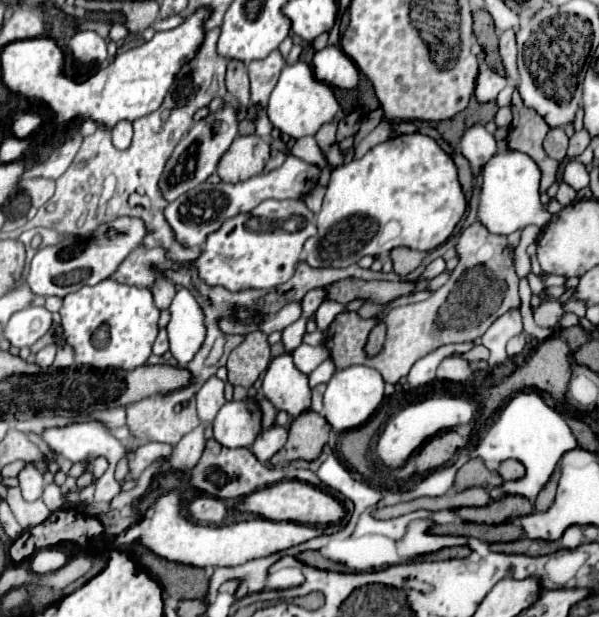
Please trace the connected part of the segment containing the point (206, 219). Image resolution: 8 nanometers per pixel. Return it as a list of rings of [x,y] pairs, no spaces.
[[[289,155],[285,163],[269,173],[255,175],[243,183],[201,183],[191,193],[185,193],[177,197],[173,203],[169,203],[163,211],[165,221],[175,233],[177,243],[181,243],[185,249],[201,247],[207,241],[207,235],[215,233],[227,219],[235,217],[237,213],[249,213],[255,209],[263,199],[305,199],[305,195],[317,185],[321,169],[317,165],[307,165],[301,159]]]

